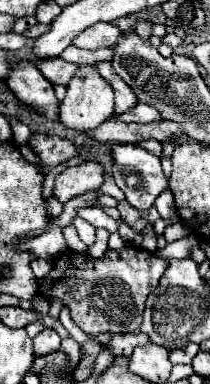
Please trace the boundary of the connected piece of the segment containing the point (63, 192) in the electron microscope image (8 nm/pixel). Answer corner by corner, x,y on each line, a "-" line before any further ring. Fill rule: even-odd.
96,159
86,161
78,167
68,167
56,175
52,195
60,203
66,203
78,195
84,195
88,191
98,189
102,179
104,179
102,175
104,175
104,165

